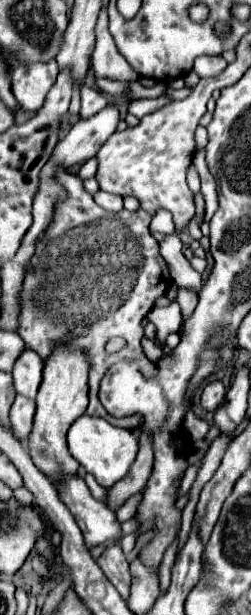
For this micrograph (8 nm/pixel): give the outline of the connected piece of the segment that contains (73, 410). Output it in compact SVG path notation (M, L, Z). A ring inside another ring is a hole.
M60 347L48 363L44 363L42 385L36 397L36 415L34 415L34 429L28 441L30 457L34 465L56 485L60 487L72 475L78 473L76 459L68 453L66 433L70 425L84 415L88 407L88 361L86 355L80 351L68 351L68 347Z

